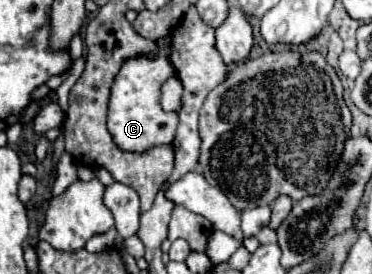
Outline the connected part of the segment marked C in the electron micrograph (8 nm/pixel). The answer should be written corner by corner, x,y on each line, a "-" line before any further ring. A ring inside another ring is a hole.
171,34
159,38
155,44
155,56
141,54
125,60
111,86
107,128
113,142
125,152
147,152
153,146
171,146
179,124
177,112
165,112
161,108
161,86
167,78
175,76
171,62

